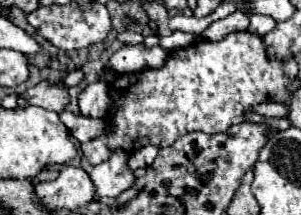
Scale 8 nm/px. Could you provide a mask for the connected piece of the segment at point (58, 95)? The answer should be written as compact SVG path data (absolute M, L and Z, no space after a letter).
M41 81L39 85L27 89L25 93L19 95L19 99L17 99L19 105L17 107L25 109L25 105L39 105L39 107L61 113L63 107L67 105L67 101L69 101L69 97L67 97L65 87L55 87L47 81Z

